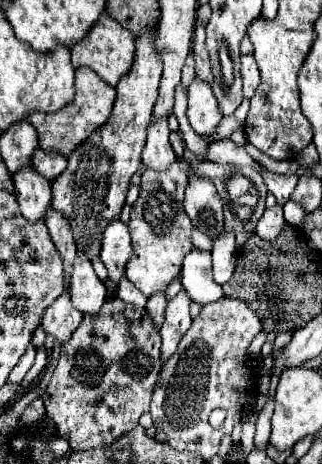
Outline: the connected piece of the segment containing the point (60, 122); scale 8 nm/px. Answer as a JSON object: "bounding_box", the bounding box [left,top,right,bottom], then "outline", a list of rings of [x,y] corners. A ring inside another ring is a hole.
{"bounding_box":[27,67,115,157],"outline":[[[81,67],[75,73],[75,101],[69,103],[61,113],[33,113],[33,117],[27,117],[29,123],[37,129],[39,145],[45,153],[59,153],[63,157],[69,157],[77,145],[87,141],[97,129],[101,129],[113,109],[115,103],[115,89],[101,81],[89,67]]]}

